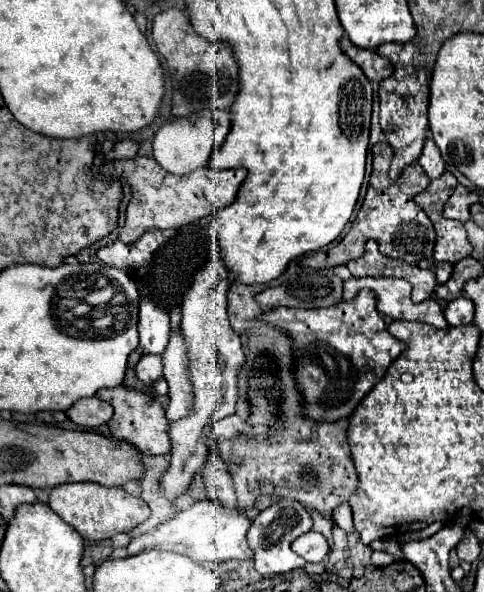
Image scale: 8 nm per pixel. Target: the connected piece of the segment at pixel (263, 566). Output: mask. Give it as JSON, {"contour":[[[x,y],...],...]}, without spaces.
{"contour":[[[282,499],[272,503],[268,509],[260,511],[258,517],[252,521],[252,527],[248,531],[248,545],[254,551],[254,565],[258,573],[282,573],[282,571],[292,571],[302,567],[302,559],[292,553],[290,545],[296,537],[304,535],[306,531],[312,529],[312,519],[304,505],[298,501]]]}

